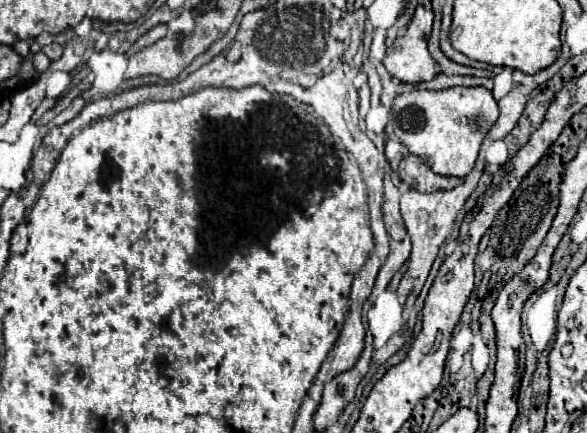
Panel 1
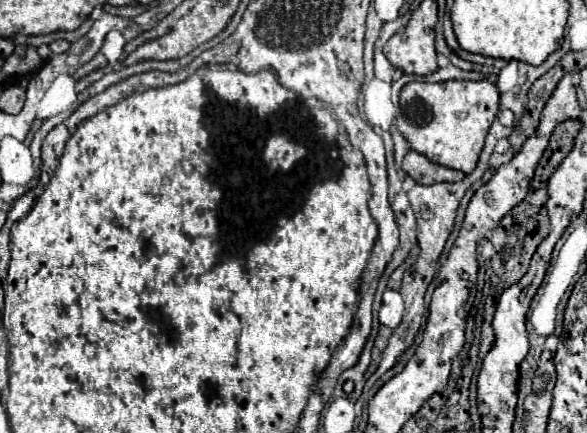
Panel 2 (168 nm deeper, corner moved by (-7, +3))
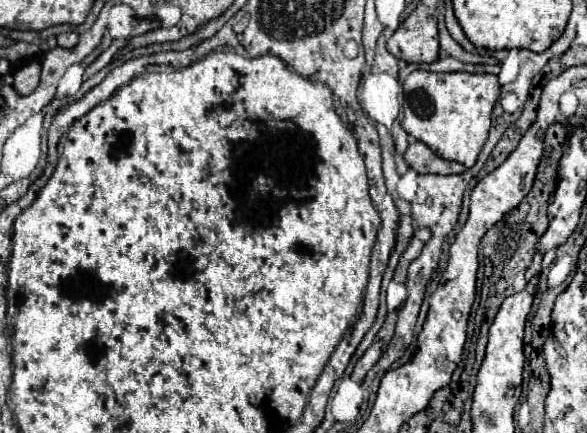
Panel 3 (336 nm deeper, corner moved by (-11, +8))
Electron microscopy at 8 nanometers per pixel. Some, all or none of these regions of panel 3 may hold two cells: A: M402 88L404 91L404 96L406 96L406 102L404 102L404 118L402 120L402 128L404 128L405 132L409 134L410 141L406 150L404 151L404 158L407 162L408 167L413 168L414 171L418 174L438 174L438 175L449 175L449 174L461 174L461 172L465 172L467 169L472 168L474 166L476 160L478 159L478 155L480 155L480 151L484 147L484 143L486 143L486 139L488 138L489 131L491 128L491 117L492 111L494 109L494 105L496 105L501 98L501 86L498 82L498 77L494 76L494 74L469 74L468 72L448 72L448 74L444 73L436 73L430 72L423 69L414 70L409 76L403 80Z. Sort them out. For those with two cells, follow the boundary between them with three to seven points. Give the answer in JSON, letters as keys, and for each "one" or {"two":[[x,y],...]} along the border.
{"A":{"two":[[410,140],[423,141],[441,157],[459,161],[467,168]]}}

